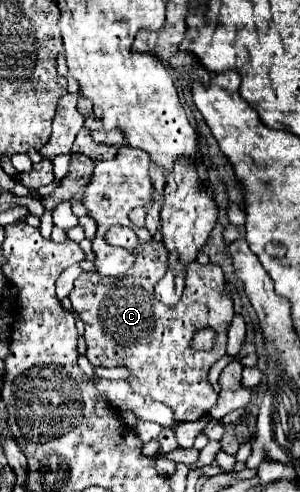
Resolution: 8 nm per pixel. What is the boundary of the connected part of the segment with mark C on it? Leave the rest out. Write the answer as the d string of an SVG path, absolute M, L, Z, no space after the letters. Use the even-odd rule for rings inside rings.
M199 263L189 265L187 269L187 285L183 291L181 301L171 307L165 307L155 299L153 293L147 293L143 289L127 289L127 277L101 277L99 273L81 273L75 279L75 289L71 291L71 303L73 309L79 313L79 317L85 323L85 341L87 351L85 357L95 367L127 367L131 371L129 383L137 395L151 397L155 401L165 403L173 409L173 415L177 421L197 421L209 413L209 409L217 403L217 393L213 391L213 385L209 383L207 375L215 361L219 361L225 355L227 347L227 329L233 319L233 299L225 289L225 275L219 265L205 265L201 269ZM211 327L217 333L217 343L211 351L193 351L191 339L197 329Z

